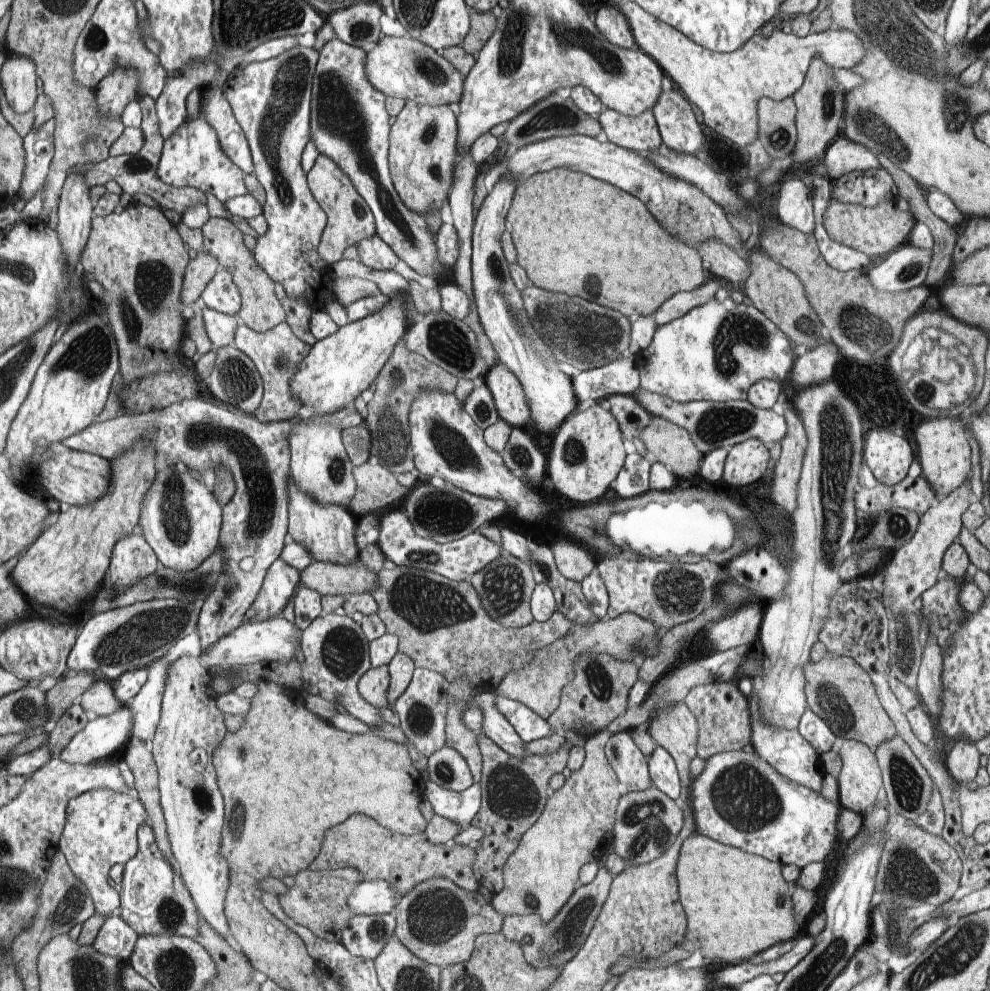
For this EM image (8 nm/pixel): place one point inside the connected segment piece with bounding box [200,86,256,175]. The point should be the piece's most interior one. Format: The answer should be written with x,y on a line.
215,108

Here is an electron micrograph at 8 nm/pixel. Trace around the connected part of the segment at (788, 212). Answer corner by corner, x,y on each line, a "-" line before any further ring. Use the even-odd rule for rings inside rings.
788,178
780,186
778,194
779,220
803,233
815,230
815,214
812,191
806,187
802,179

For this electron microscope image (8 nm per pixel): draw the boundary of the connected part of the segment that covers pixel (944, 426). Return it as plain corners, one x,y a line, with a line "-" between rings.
922,418
914,436
918,446
917,459
921,464
923,477
932,485
936,501
942,500
955,488
960,487
971,472
972,452
966,430
948,418

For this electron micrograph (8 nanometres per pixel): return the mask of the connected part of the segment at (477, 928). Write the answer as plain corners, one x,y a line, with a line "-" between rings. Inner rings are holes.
435,876
418,883
397,902
393,911
396,918
395,936
410,952
428,964
438,965
440,968
452,964
466,963
475,947
475,940
482,933
500,933
505,919
494,907
477,891
468,892
459,887
453,880

